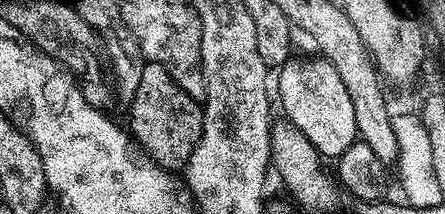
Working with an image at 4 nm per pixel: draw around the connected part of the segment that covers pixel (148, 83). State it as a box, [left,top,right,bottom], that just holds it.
[131,63,204,166]

